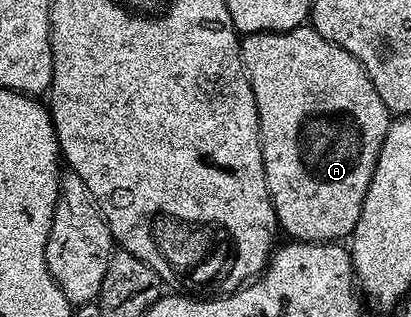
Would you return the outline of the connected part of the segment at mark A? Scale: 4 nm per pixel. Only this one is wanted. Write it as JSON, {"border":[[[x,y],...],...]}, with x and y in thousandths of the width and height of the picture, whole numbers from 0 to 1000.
{"border":[[[730,82],[718,88],[708,101],[616,101],[594,110],[586,126],[586,161],[591,170],[591,218],[601,224],[601,246],[611,256],[611,281],[616,284],[616,309],[620,312],[620,331],[625,334],[625,360],[630,363],[630,445],[635,448],[635,473],[640,476],[640,533],[645,536],[645,574],[650,577],[650,596],[659,615],[659,634],[669,653],[669,691],[676,716],[689,719],[701,732],[701,748],[718,757],[745,757],[749,763],[825,763],[837,751],[832,744],[852,748],[864,729],[869,713],[869,688],[878,675],[878,650],[888,637],[888,612],[898,599],[898,574],[908,562],[908,536],[912,533],[912,514],[922,495],[922,476],[932,457],[932,438],[942,420],[942,397],[946,388],[946,356],[942,338],[927,322],[927,309],[917,297],[917,284],[908,271],[908,259],[898,246],[898,233],[878,208],[878,196],[869,196],[869,183],[859,183],[859,170],[849,170],[830,145],[805,139],[791,120],[781,120],[781,107],[771,107],[766,91],[754,82]]]}

